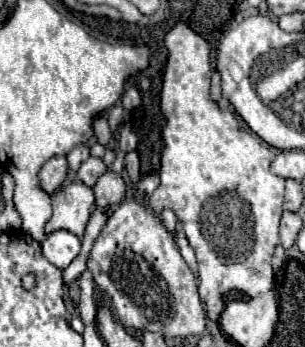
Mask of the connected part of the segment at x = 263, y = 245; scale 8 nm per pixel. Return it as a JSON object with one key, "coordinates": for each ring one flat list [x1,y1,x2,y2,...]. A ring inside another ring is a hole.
{"coordinates":[[176,23,168,29,164,45,168,49,164,85,160,93,160,107,166,117,166,125,162,129,164,149,160,157,160,185,150,195,148,203,154,213,172,209,182,223,186,239,198,259,200,299,206,305,208,317,216,321,224,309,222,293,260,293,264,289,274,289,274,269,270,265,270,259,274,247,278,245,278,223,284,203,284,179,270,173,270,163,276,157,276,149,254,135,250,129,242,127,234,113,222,111,210,101,210,45,184,23]]}

